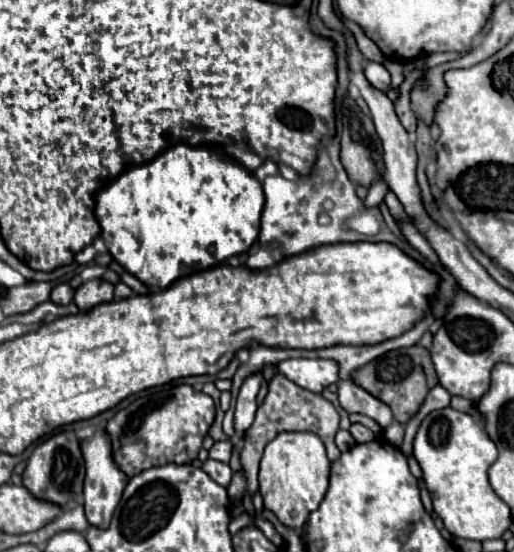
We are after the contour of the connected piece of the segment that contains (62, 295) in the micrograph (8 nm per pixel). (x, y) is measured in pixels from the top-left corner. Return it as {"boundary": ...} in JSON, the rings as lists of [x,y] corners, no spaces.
{"boundary":[[[58,284],[58,286],[52,288],[50,300],[54,304],[70,304],[72,302],[72,296],[74,296],[74,290],[68,284]]]}

